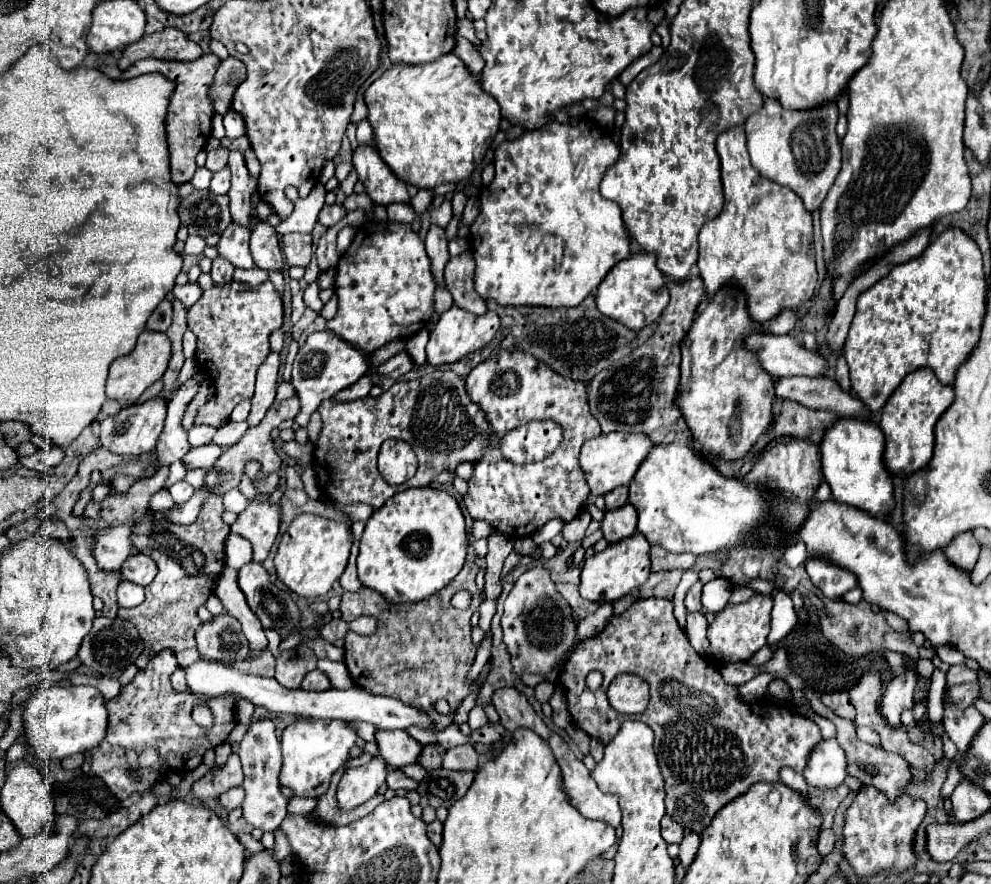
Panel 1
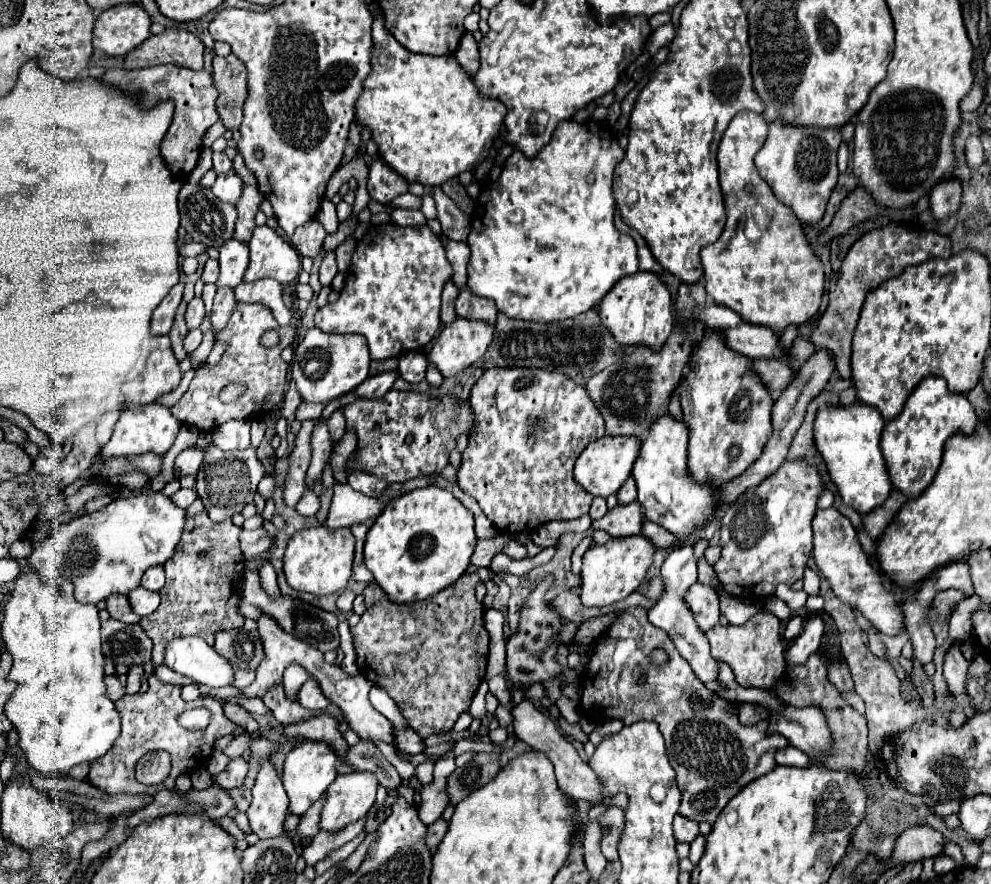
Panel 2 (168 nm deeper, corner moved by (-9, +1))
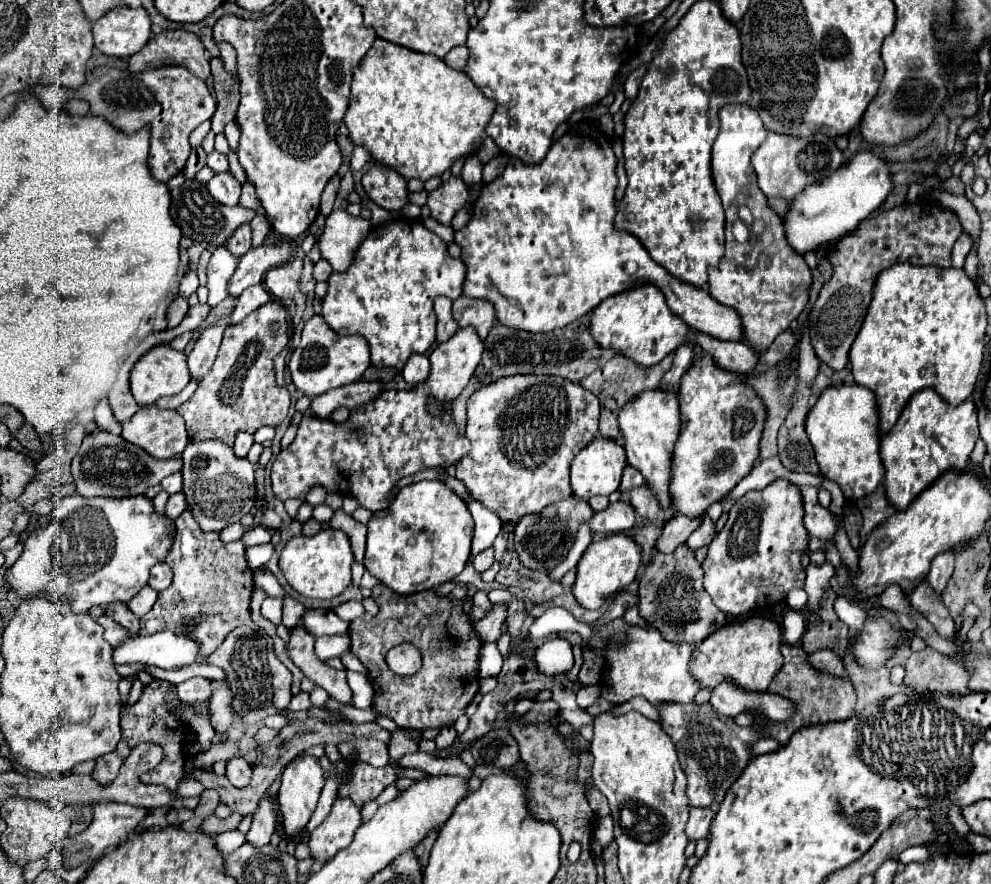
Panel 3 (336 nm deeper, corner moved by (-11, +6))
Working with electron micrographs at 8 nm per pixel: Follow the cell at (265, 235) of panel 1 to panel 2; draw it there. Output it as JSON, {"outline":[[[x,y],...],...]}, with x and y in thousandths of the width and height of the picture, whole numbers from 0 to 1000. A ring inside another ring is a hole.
{"outline":[[[258,256],[250,281],[252,299],[248,303],[246,319],[256,319],[262,314],[276,314],[285,324],[299,319],[303,310],[303,290],[299,281],[274,258]]]}

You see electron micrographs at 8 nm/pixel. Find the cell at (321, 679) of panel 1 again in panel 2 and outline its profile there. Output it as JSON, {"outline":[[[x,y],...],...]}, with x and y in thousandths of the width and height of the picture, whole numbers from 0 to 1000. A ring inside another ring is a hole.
{"outline":[[[311,767],[307,771],[307,776],[301,783],[301,794],[311,801],[311,803],[327,803],[333,794],[327,790],[325,781],[319,776],[319,771],[315,767]]]}

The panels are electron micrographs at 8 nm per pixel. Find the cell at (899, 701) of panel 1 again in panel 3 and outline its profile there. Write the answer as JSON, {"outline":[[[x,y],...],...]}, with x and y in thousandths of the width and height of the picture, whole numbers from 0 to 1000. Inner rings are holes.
{"outline":[[[955,623],[949,626],[942,635],[940,635],[940,644],[934,653],[934,660],[942,666],[942,671],[953,671],[957,655],[963,648],[963,623]]]}

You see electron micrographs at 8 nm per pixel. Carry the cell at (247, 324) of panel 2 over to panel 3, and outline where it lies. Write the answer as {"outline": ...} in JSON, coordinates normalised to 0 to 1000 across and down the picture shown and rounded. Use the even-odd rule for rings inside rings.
{"outline":[[[272,340],[260,347],[246,363],[228,372],[220,404],[210,426],[204,426],[198,445],[178,463],[186,472],[194,499],[222,497],[228,503],[234,503],[242,485],[256,490],[266,481],[279,483],[285,479],[293,463],[293,445],[276,429],[276,404],[291,390],[293,372],[295,365],[291,352],[283,340]],[[276,363],[283,365],[283,377],[279,381],[270,377],[272,365]],[[268,404],[274,408],[274,424]]]}

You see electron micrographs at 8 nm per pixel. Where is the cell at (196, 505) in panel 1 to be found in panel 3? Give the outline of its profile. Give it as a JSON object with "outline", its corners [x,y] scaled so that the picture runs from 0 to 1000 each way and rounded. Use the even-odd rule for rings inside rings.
{"outline":[[[145,560],[137,562],[65,562],[59,567],[57,578],[52,580],[52,589],[46,596],[34,598],[24,612],[24,623],[18,635],[6,646],[6,655],[10,664],[20,675],[30,675],[36,671],[46,671],[50,675],[75,678],[73,689],[77,693],[89,691],[95,684],[109,684],[115,680],[129,682],[151,653],[151,644],[157,637],[163,637],[168,626],[172,626],[172,614],[176,614],[176,587],[159,583],[155,578],[153,564]]]}

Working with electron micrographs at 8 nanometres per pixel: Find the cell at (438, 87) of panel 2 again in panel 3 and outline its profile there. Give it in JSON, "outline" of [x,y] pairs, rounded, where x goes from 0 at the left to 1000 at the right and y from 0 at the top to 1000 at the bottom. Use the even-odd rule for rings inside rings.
{"outline":[[[379,44],[367,69],[357,78],[353,121],[347,130],[347,139],[353,148],[353,157],[361,164],[369,164],[379,182],[387,182],[390,189],[402,193],[410,202],[432,205],[452,193],[458,182],[476,175],[490,155],[490,141],[498,128],[498,114],[470,87],[468,80],[460,80],[448,71],[448,67],[402,53],[390,44]]]}

